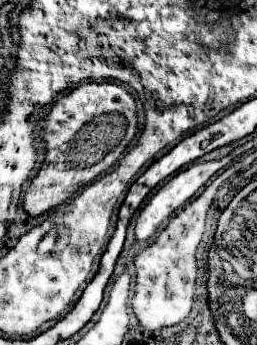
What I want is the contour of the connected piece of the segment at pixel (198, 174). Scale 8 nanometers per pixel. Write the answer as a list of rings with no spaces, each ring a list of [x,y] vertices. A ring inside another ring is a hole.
[[[229,156],[221,158],[221,160],[215,160],[215,162],[199,162],[199,164],[191,164],[187,170],[181,170],[177,176],[173,176],[149,202],[147,206],[141,210],[141,214],[137,216],[137,222],[135,222],[135,236],[139,242],[149,242],[157,232],[159,228],[169,220],[171,214],[175,214],[179,208],[183,208],[199,188],[203,188],[207,184],[207,180],[217,174],[219,170],[223,170],[225,166],[229,166]]]

